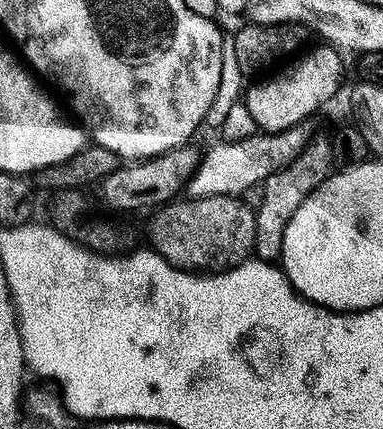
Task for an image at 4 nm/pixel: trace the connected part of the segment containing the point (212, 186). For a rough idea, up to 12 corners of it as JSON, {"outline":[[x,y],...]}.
{"outline":[[309,124],[219,140],[186,183],[191,198],[237,197],[288,167]]}

